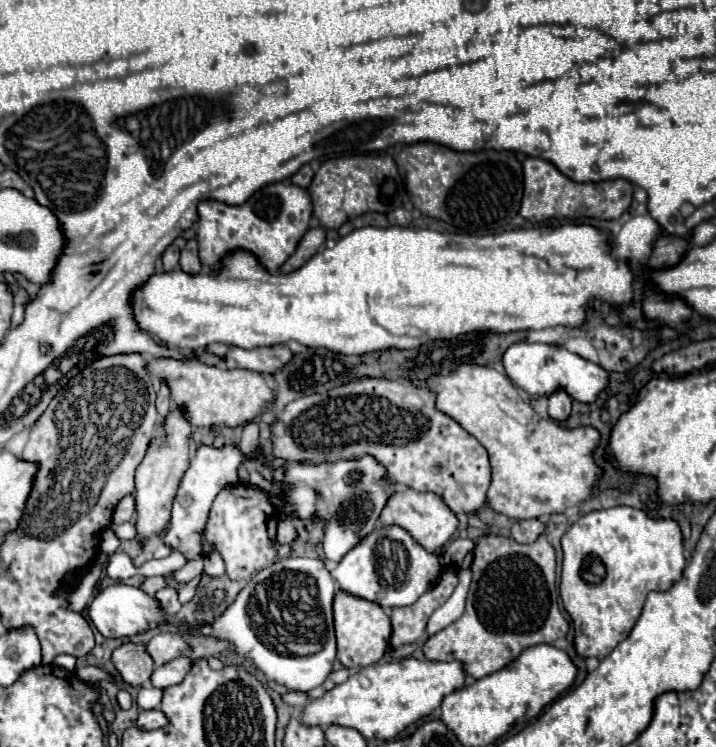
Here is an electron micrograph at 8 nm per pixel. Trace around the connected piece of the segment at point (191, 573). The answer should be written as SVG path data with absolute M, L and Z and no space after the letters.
M187 562L187 564L182 569L175 571L172 573L172 575L178 583L187 583L201 573L201 562Z

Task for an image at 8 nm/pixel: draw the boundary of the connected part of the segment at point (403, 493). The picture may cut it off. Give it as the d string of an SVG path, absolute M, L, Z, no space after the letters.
M410 488L396 490L392 494L388 506L382 510L380 522L384 526L396 524L396 526L404 528L424 550L428 550L432 554L440 554L458 528L456 514L444 504L444 500L438 494L432 494L432 492L422 494L422 492L416 492L416 490L410 490Z

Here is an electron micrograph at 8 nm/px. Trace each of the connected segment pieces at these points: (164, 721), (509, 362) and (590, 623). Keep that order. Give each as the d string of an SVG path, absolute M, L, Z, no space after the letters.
M146 710L146 712L140 712L140 716L136 720L136 726L144 728L144 730L164 728L164 726L168 726L168 718L164 716L162 710Z
M526 340L516 342L504 352L502 364L510 382L522 388L530 400L538 400L540 396L550 396L562 388L570 394L572 400L582 404L592 404L608 384L608 374L600 366L580 358L578 354L568 352L564 346L558 344L532 344Z
M630 506L588 512L564 534L562 550L564 562L560 576L560 596L566 612L574 622L576 652L584 658L608 656L618 646L618 642L622 642L634 628L642 612L646 594L652 590L668 590L676 580L680 580L686 564L678 522L670 518L652 518L646 510Z

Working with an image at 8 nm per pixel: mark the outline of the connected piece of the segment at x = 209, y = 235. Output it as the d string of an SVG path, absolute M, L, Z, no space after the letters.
M282 182L264 186L248 202L240 206L222 204L216 200L204 200L198 206L200 258L204 264L214 268L224 254L236 248L244 248L256 254L258 260L270 272L278 272L278 268L296 250L300 238L308 230L308 222L312 213L313 206L308 190L294 186L294 184L282 184Z

